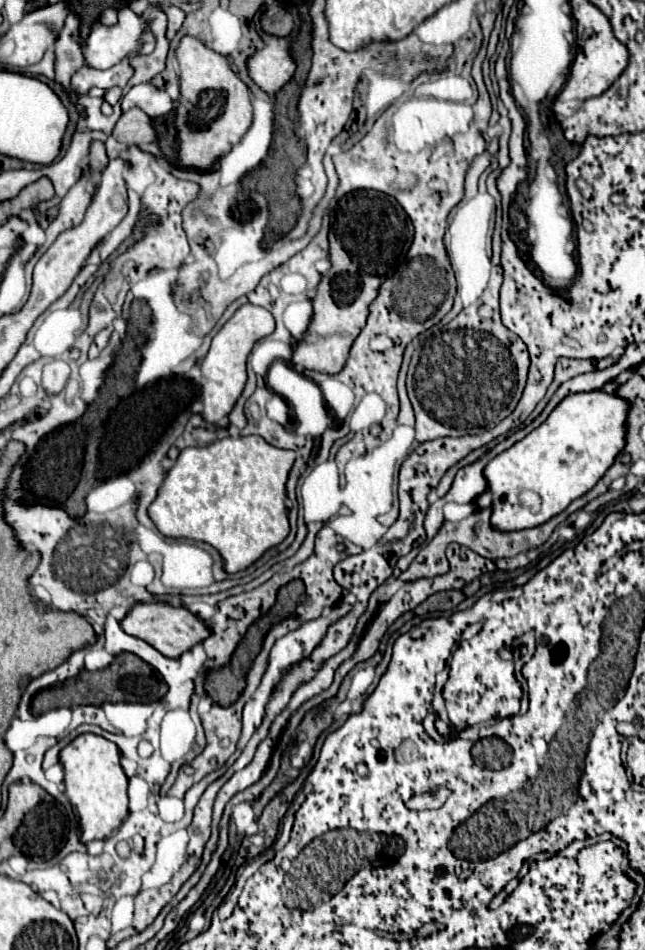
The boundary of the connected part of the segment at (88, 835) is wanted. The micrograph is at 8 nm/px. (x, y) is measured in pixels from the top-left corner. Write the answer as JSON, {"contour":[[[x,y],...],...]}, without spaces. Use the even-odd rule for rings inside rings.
{"contour":[[[83,733],[67,747],[61,749],[59,761],[65,771],[65,795],[69,803],[75,807],[79,815],[81,841],[89,843],[93,839],[107,837],[113,829],[117,829],[127,817],[127,777],[119,765],[119,749],[115,743],[105,737]],[[93,783],[99,783],[99,791],[93,791]]]}

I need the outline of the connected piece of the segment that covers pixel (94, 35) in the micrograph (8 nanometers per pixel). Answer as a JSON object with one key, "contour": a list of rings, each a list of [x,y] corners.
{"contour":[[[125,7],[121,9],[117,25],[107,27],[103,23],[95,23],[87,39],[81,39],[77,33],[75,41],[81,47],[85,65],[93,69],[109,69],[125,55],[139,51],[145,25],[147,23],[139,15]]]}

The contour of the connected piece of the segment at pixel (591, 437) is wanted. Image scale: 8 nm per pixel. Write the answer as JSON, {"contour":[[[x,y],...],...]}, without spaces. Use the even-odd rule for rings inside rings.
{"contour":[[[603,391],[567,395],[555,407],[555,411],[547,417],[547,421],[543,425],[539,425],[535,431],[531,431],[523,441],[517,441],[513,447],[499,453],[483,469],[483,475],[485,475],[487,485],[489,485],[489,493],[491,493],[491,499],[493,499],[491,527],[495,531],[503,531],[503,533],[531,529],[531,527],[543,525],[551,517],[565,511],[571,501],[583,497],[605,475],[605,471],[615,461],[617,453],[623,449],[625,421],[627,421],[627,401],[617,397],[617,395],[609,395],[609,393],[603,393]],[[523,489],[533,489],[541,495],[543,503],[541,503],[539,513],[531,513],[529,509],[525,509],[517,503],[517,495]]]}

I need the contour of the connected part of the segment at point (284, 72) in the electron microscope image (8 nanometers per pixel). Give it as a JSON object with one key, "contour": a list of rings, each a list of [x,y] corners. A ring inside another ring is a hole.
{"contour":[[[265,35],[265,47],[247,59],[249,77],[269,95],[275,95],[295,73],[287,41]]]}

